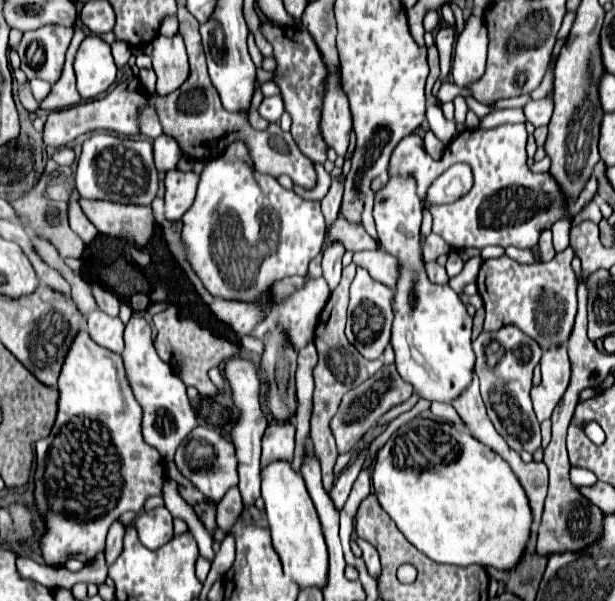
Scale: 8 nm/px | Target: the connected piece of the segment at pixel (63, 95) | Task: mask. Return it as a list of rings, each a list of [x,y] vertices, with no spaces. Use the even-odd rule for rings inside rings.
[[[75,28],[75,34],[73,34],[73,40],[71,40],[71,46],[67,50],[67,60],[65,60],[65,66],[63,66],[63,76],[59,78],[59,82],[51,88],[49,96],[41,102],[41,108],[45,110],[59,110],[59,108],[69,108],[69,106],[75,106],[81,102],[81,94],[77,92],[77,86],[75,86],[75,72],[73,72],[73,60],[75,60],[75,54],[77,54],[77,48],[81,44],[81,40],[85,38],[83,30],[81,28]]]

